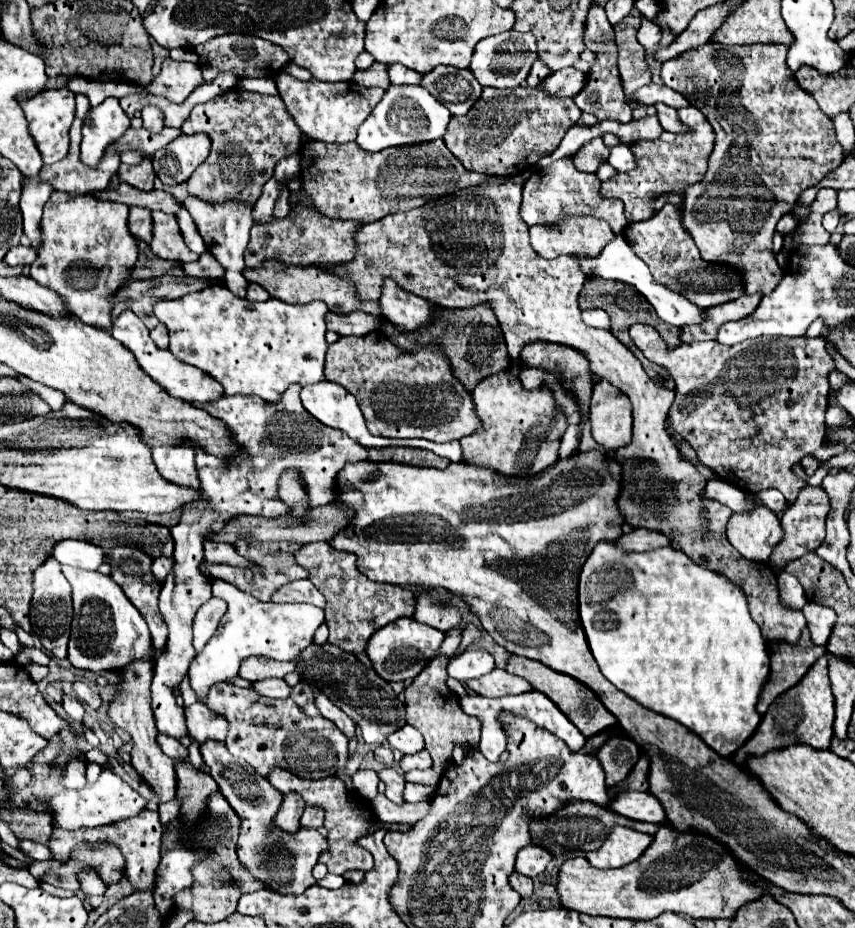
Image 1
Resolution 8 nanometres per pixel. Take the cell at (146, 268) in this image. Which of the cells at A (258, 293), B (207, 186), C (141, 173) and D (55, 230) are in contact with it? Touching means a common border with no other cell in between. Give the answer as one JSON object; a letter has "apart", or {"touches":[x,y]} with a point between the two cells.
{"A":"apart","B":"apart","C":"apart","D":{"touches":[136,259]}}

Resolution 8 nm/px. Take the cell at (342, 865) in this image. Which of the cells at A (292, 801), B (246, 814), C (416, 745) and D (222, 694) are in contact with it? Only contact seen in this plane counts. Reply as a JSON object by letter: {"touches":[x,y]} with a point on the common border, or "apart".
{"A":{"touches":[298,794]},"B":{"touches":[273,786]},"C":"apart","D":{"touches":[298,775]}}

